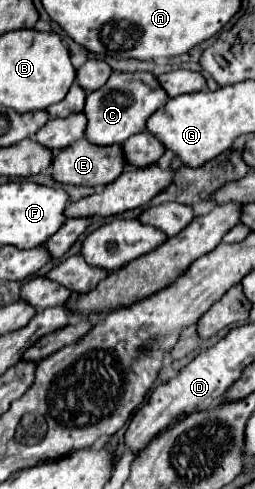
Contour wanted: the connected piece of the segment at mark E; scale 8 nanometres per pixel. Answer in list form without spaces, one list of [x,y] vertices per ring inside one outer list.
[[[76,140],[74,144],[70,144],[68,148],[60,150],[54,160],[52,160],[52,180],[60,182],[60,184],[72,184],[72,186],[104,186],[108,182],[112,182],[116,176],[122,174],[126,166],[124,154],[120,146],[112,146],[112,148],[96,148],[94,144],[88,144],[88,140]]]

